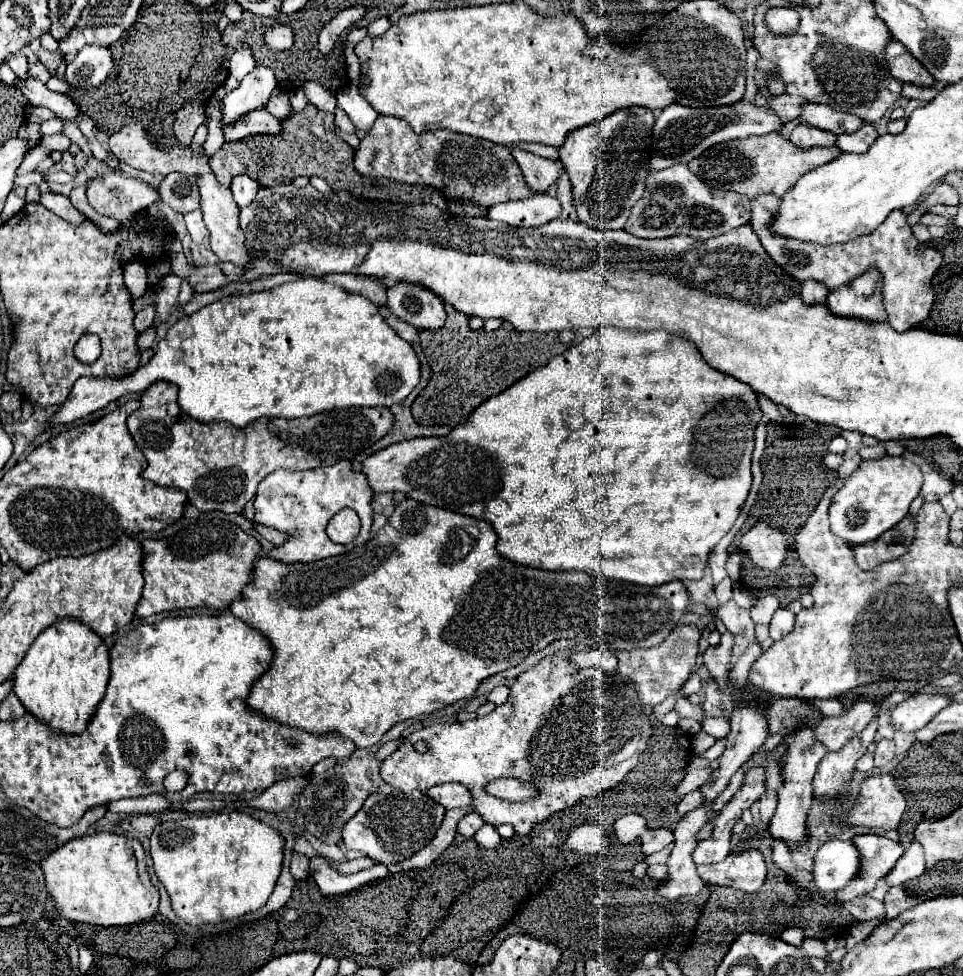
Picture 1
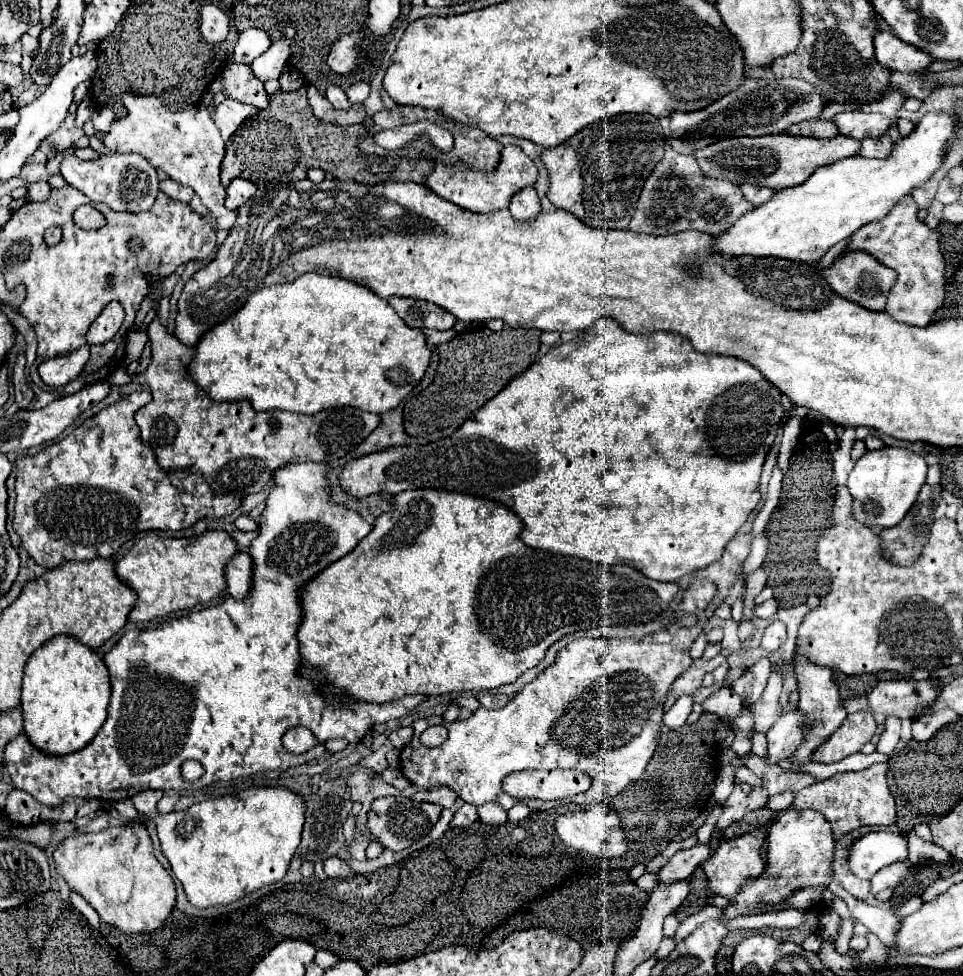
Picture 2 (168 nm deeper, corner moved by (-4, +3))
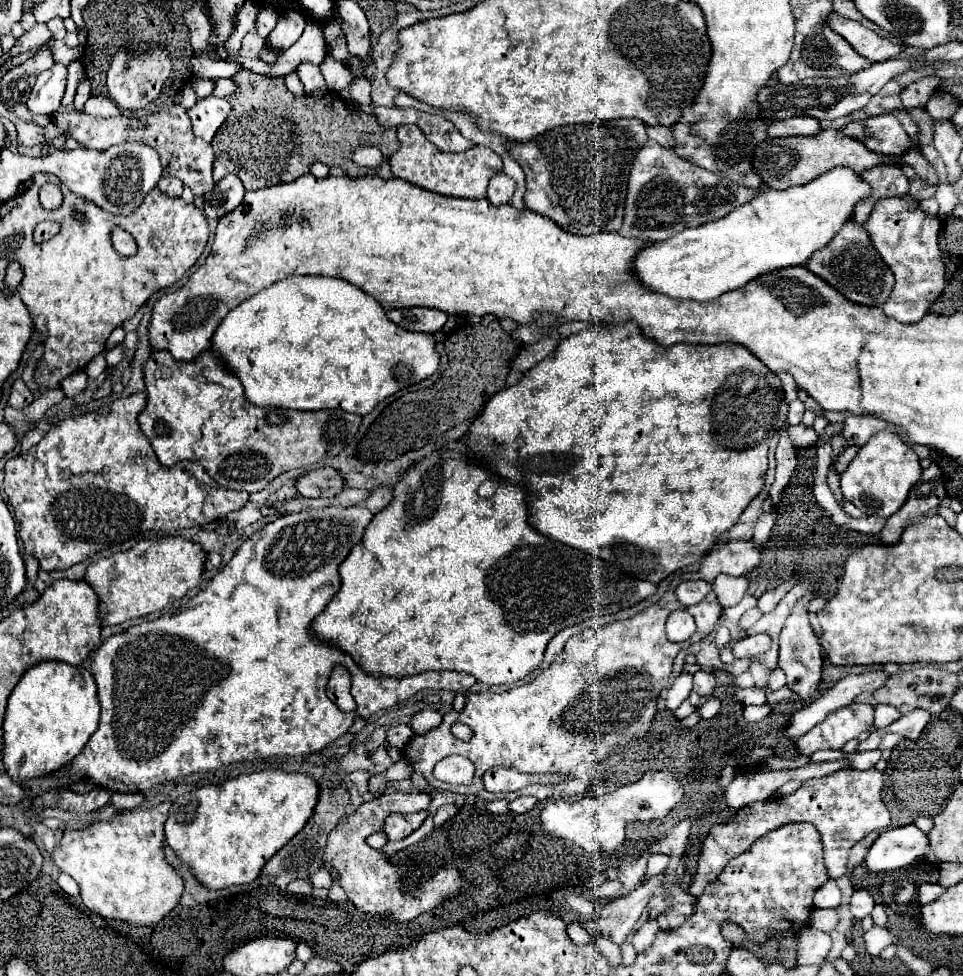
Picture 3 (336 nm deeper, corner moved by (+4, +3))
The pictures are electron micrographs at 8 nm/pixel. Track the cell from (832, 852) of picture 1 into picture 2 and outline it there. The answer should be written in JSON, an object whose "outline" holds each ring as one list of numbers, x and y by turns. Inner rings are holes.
{"outline":[[876,831,850,847,850,869,860,879,872,879,882,867,908,861,908,839,904,833]]}

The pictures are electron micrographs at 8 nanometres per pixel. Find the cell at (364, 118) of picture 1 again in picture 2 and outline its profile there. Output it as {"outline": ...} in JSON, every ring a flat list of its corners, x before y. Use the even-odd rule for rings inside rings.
{"outline":[[328,85,328,87,326,87,326,99,328,99,336,109,350,109,350,107,352,107,352,103,350,103,348,97,346,97,346,93,344,93,340,87,336,87,336,85]]}

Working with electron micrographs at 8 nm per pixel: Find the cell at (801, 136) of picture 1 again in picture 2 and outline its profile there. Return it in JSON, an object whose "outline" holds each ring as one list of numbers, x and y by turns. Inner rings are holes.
{"outline":[[812,119,812,121,802,121,800,125,790,125,786,129,788,135,798,135,798,137,816,137,816,139,830,139,838,135,838,129,832,121,822,121,822,119]]}

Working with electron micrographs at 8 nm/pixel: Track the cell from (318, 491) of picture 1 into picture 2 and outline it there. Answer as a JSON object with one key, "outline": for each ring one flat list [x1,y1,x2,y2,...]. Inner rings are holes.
{"outline":[[296,463,282,467,274,475,276,487,266,499,260,535,248,549,254,569,248,599,226,597,218,605,160,623,156,629,126,631,104,655,112,685,108,719,84,749,62,757,50,757,32,747,24,735,18,735,6,745,2,765,10,773,14,787,30,793,44,805,58,805,66,797,118,801,130,799,146,789,202,789,214,781,230,781,268,769,286,771,298,767,324,755,324,743,328,739,344,737,350,743,358,743,372,725,398,719,426,699,404,697,388,705,362,703,340,695,326,699,322,695,324,683,300,675,302,657,296,637,302,623,300,591,316,573,350,553,372,531,372,525,356,511,328,501,328,491,324,489,324,485,328,485,326,471,326,463],[298,725,308,727,318,743,310,751,294,755,284,749,282,735],[186,759,196,759,204,767,204,775,198,781,184,781,180,767]]}

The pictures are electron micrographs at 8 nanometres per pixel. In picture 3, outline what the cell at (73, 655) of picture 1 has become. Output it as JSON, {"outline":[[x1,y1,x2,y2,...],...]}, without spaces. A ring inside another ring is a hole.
{"outline":[[40,661,32,665,14,687,14,693,8,699,6,719,4,719,4,769,14,781,26,781,58,771,76,757,82,747,88,743,92,733,98,729,100,705,98,705,98,687,88,669,82,665,66,665,64,661]]}

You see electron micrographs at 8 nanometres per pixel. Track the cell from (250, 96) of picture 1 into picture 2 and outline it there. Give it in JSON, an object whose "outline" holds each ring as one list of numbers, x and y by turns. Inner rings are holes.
{"outline":[[288,35,280,37,278,41,272,41,272,45,268,47,268,51,262,53,260,57,256,57,256,59,252,61,252,71,254,71,254,75,256,75,260,81,278,79,280,73,282,73,284,63,286,63,288,57,290,57,292,43,294,43,294,37,288,37]]}

